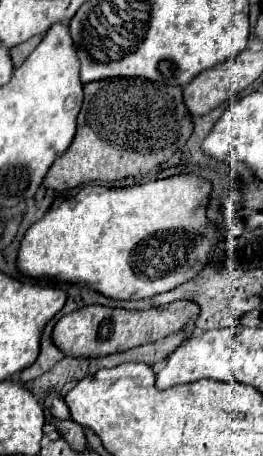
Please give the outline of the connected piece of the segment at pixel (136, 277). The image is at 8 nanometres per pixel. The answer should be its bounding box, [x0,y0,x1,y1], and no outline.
[16,175,218,301]

